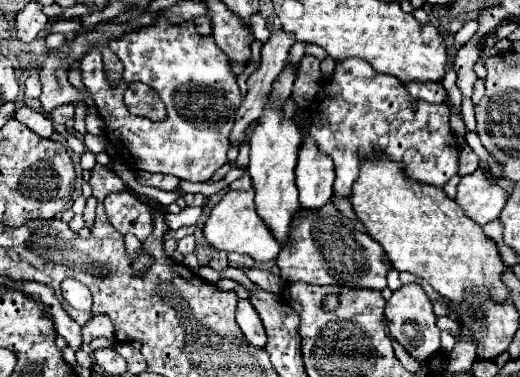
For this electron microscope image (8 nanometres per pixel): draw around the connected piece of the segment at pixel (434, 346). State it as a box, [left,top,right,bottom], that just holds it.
[386,283,440,361]

